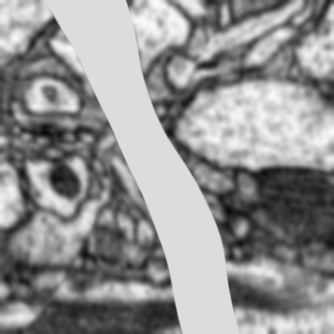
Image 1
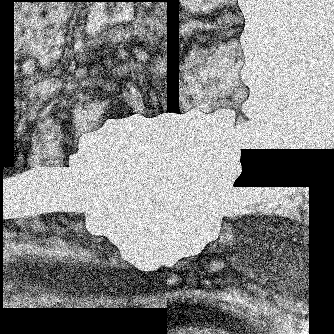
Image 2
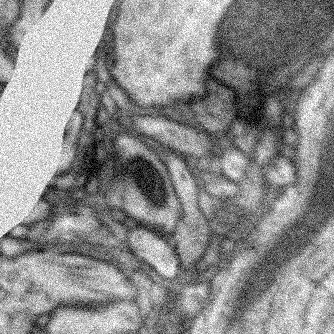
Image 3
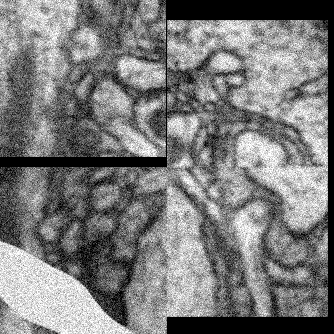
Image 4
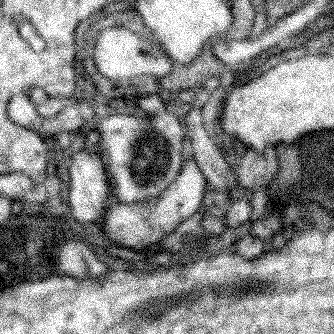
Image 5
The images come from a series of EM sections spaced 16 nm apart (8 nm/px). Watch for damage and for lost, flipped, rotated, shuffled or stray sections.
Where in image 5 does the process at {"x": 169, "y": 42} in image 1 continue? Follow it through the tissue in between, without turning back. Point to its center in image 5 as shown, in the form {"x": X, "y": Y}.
{"x": 178, "y": 12}

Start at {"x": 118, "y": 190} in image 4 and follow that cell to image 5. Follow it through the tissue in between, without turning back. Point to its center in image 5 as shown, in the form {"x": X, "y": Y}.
{"x": 240, "y": 212}

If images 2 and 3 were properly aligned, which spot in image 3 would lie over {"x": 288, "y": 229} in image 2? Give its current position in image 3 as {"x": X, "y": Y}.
{"x": 252, "y": 0}

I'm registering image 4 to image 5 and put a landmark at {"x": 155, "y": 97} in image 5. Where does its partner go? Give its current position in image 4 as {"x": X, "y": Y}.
{"x": 209, "y": 164}

